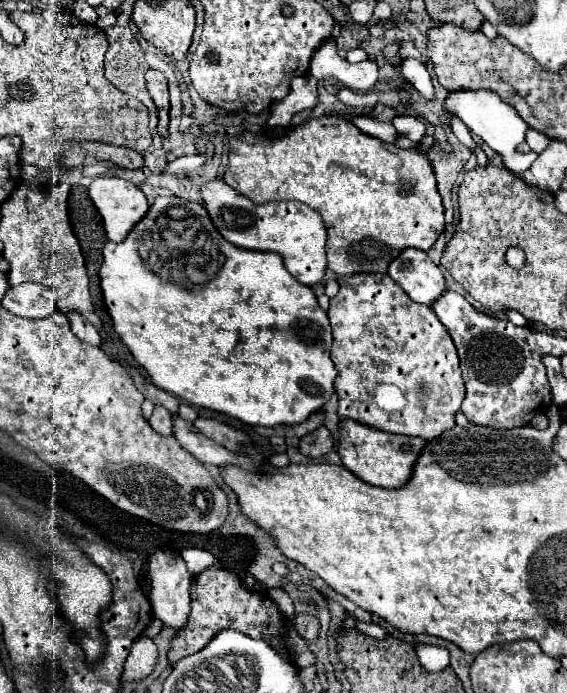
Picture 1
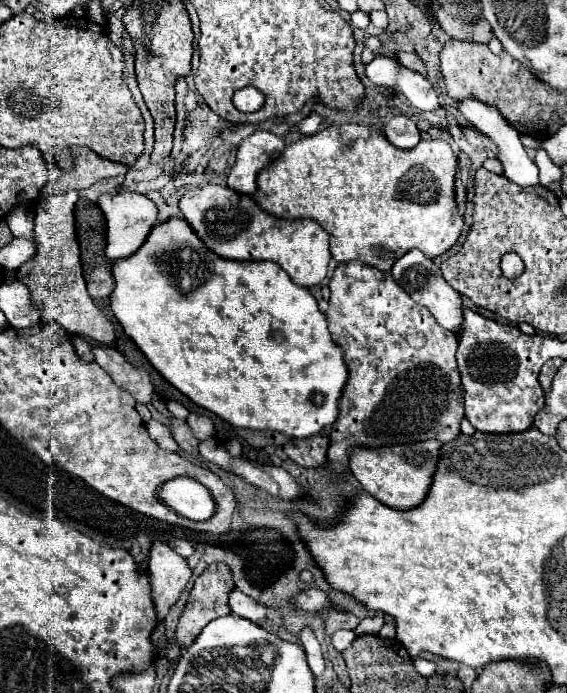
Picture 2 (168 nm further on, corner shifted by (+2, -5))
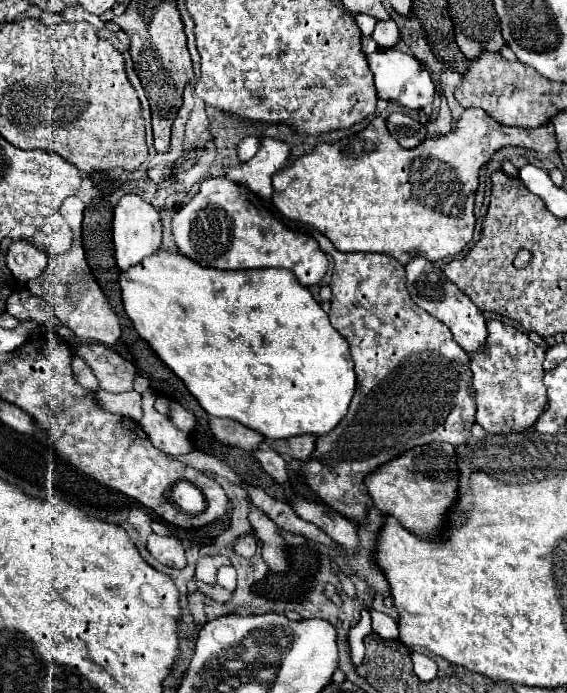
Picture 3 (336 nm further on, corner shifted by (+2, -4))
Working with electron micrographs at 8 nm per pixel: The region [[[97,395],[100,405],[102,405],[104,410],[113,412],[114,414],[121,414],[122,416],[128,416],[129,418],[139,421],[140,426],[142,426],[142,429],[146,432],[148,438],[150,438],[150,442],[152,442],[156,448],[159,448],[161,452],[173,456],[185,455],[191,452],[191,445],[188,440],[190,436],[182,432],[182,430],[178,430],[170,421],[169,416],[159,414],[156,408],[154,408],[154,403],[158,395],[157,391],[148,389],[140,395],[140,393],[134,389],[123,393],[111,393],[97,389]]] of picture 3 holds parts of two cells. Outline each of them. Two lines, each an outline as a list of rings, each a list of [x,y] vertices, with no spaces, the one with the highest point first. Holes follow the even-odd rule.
[[[97,389],[97,395],[100,405],[102,405],[104,410],[113,412],[114,414],[121,414],[122,416],[128,416],[136,421],[142,419],[142,395],[136,392],[136,390],[133,389],[123,393],[111,393]]]
[[[148,389],[142,393],[143,415],[139,420],[140,426],[150,442],[161,452],[168,455],[185,455],[191,452],[188,438],[189,435],[178,430],[170,421],[169,416],[159,414],[154,408],[154,403],[158,395],[157,391]]]

